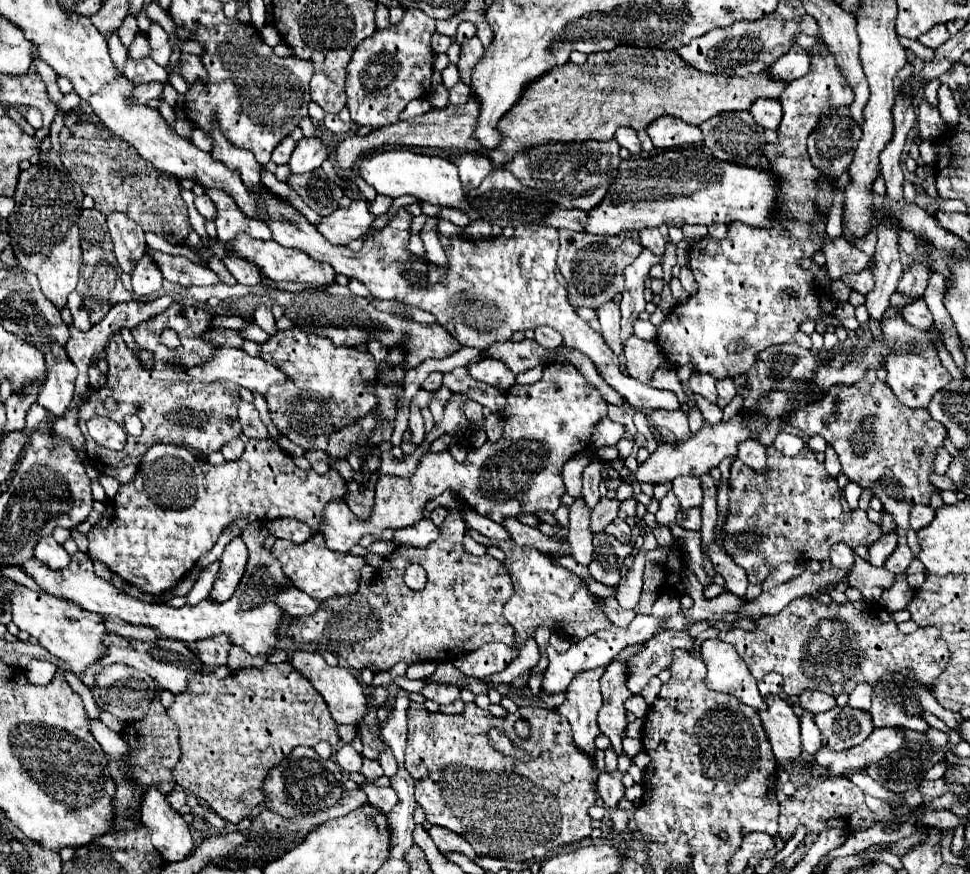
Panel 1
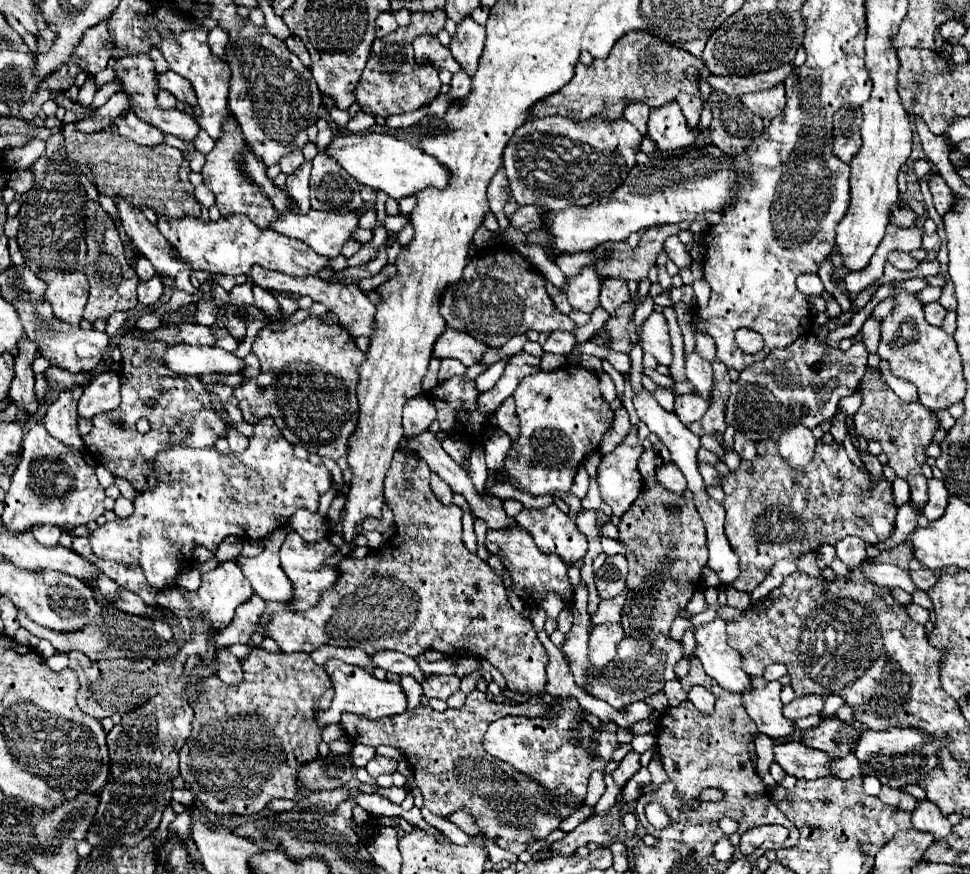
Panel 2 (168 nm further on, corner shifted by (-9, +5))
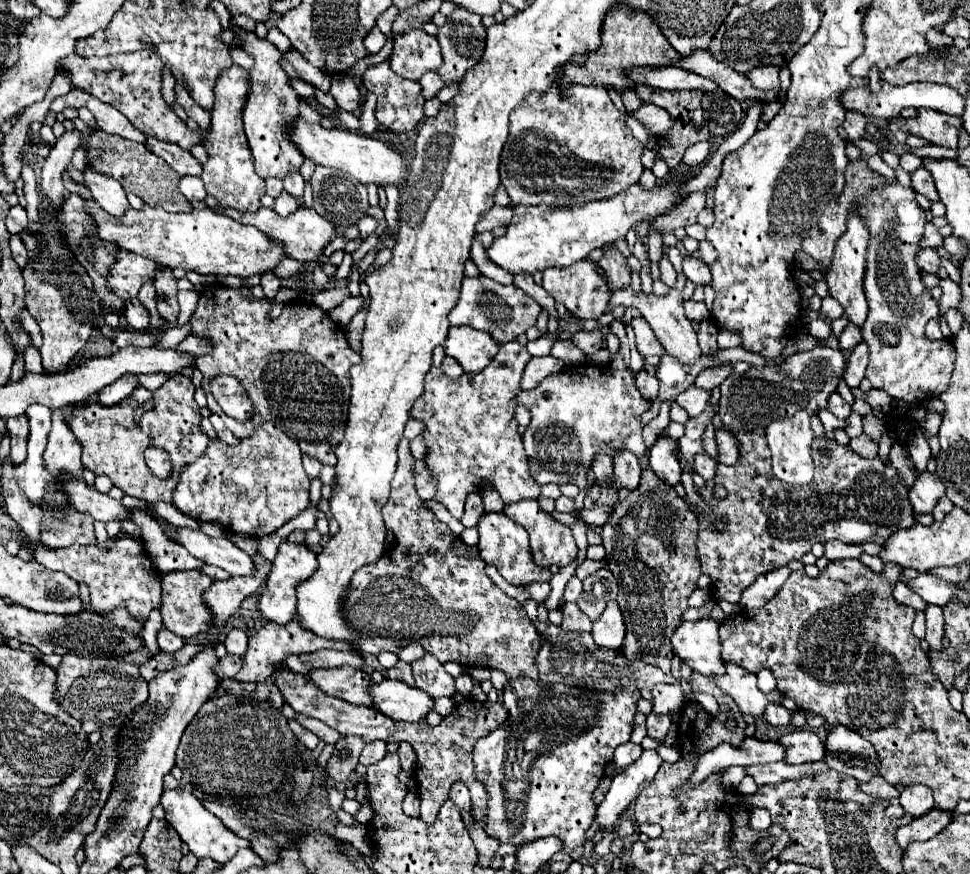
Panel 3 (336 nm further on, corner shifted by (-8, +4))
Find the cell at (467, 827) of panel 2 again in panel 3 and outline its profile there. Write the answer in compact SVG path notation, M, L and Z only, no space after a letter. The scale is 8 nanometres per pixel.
M455 783L451 787L451 793L449 793L449 799L459 807L459 811L471 811L471 799L469 799L469 791L463 783Z

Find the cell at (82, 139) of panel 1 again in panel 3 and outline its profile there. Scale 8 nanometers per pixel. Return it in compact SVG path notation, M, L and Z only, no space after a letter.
M95 131L87 145L87 165L95 171L117 179L125 193L139 195L149 207L161 207L165 211L191 211L191 203L181 195L179 181L181 175L171 169L161 157L155 157L143 143L123 139L119 135L109 135L105 131Z

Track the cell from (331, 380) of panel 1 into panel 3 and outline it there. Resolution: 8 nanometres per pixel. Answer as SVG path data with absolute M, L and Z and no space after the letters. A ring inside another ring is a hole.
M215 285L215 287L201 293L199 305L197 305L189 323L193 327L191 329L193 335L207 337L215 345L215 349L211 353L207 353L195 361L195 367L201 369L201 373L205 375L201 387L207 395L207 407L213 413L221 415L227 429L231 429L235 437L245 439L253 433L253 429L257 425L273 423L287 437L295 439L303 453L319 459L323 465L337 463L335 447L343 439L345 425L347 425L347 413L349 413L349 393L351 393L349 369L351 369L351 365L361 361L361 355L349 347L341 325L331 321L331 317L323 309L319 309L317 305L301 303L301 301L287 303L277 319L269 319L267 299L249 301L237 289L229 289L223 285ZM221 373L237 377L239 383L245 387L245 391L253 403L253 409L255 409L253 417L249 417L245 421L237 421L229 415L223 415L219 403L211 395L211 381L213 381L213 377L217 377Z

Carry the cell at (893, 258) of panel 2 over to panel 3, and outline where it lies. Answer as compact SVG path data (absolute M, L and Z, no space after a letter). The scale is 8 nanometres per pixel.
M921 249L915 263L919 263L921 273L939 273L939 255L933 249Z

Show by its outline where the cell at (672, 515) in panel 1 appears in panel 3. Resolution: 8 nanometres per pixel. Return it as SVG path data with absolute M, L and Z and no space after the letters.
M659 437L649 453L653 471L659 475L661 481L669 485L679 485L679 477L681 477L681 465L679 461L675 461L675 443L677 441L669 437Z

